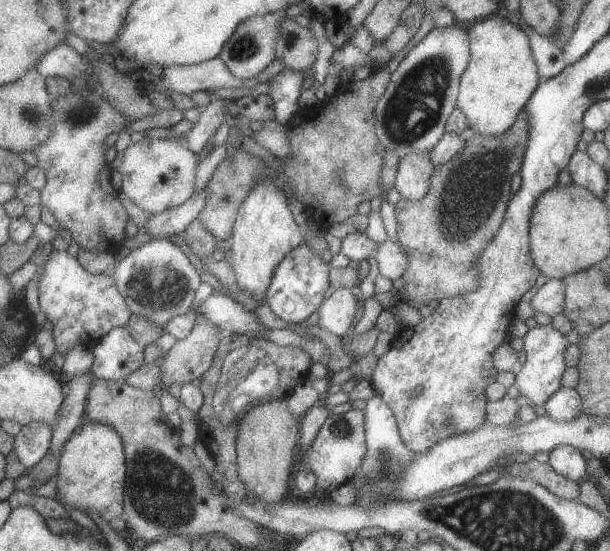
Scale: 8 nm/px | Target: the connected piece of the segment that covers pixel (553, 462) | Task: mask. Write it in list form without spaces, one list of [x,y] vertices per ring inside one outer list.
[[[567,445],[556,446],[548,452],[547,464],[556,475],[562,476],[570,481],[580,482],[586,476],[587,461],[582,458],[582,454]]]

